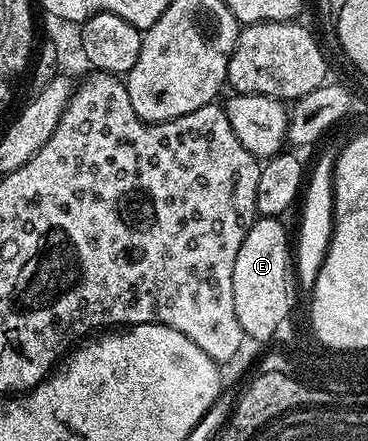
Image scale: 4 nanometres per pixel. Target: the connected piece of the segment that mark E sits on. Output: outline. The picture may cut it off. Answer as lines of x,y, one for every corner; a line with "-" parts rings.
256,217
249,228
237,260
233,264
233,308
237,308
237,320
244,335
255,342
274,339
282,321
291,315
293,297
289,294
286,282
289,267
289,237
279,218

